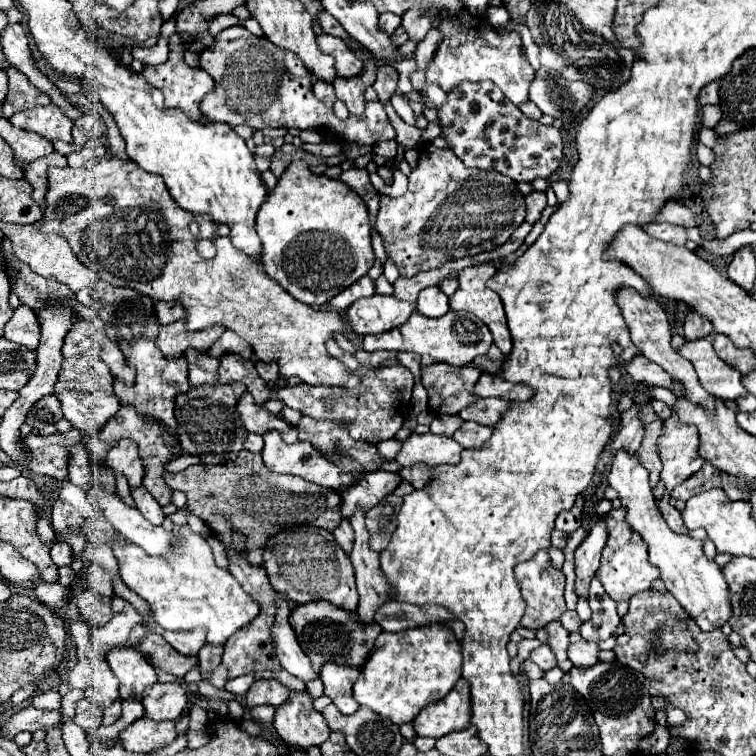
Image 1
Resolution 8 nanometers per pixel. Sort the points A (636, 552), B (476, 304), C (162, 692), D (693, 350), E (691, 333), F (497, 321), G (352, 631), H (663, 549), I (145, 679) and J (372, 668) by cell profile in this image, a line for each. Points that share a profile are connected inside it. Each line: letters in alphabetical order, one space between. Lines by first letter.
A
B F
C
D
E
G
H
I
J

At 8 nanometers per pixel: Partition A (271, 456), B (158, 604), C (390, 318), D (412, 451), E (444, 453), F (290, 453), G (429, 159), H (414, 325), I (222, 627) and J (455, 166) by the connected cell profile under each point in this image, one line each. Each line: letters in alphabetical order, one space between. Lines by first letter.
A F
B I
C
D E
G J
H

